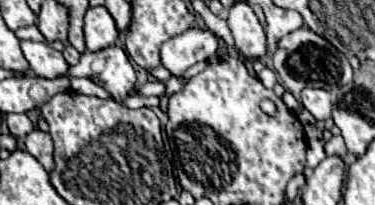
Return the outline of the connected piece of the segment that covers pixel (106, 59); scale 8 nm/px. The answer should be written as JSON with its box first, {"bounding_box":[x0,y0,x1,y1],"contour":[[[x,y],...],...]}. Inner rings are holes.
{"bounding_box":[66,46,136,102],"contour":[[[110,46],[98,52],[84,52],[80,64],[70,66],[66,76],[90,78],[98,86],[104,86],[104,90],[116,102],[122,102],[136,84],[136,72],[126,52],[118,46]]]}

